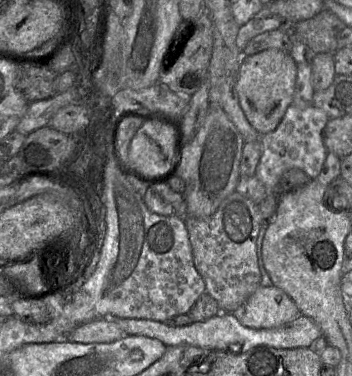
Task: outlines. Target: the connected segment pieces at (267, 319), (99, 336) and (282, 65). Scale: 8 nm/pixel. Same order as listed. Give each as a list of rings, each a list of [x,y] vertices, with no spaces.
[[[260,285],[233,314],[243,326],[253,329],[278,328],[301,315],[295,302],[274,285]]]
[[[94,319],[77,326],[68,336],[70,342],[76,343],[110,343],[128,334],[114,320]]]
[[[267,49],[250,56],[242,56],[235,82],[239,104],[252,127],[264,135],[272,132],[281,122],[286,109],[292,104],[297,76],[297,63],[292,56],[279,49]]]

